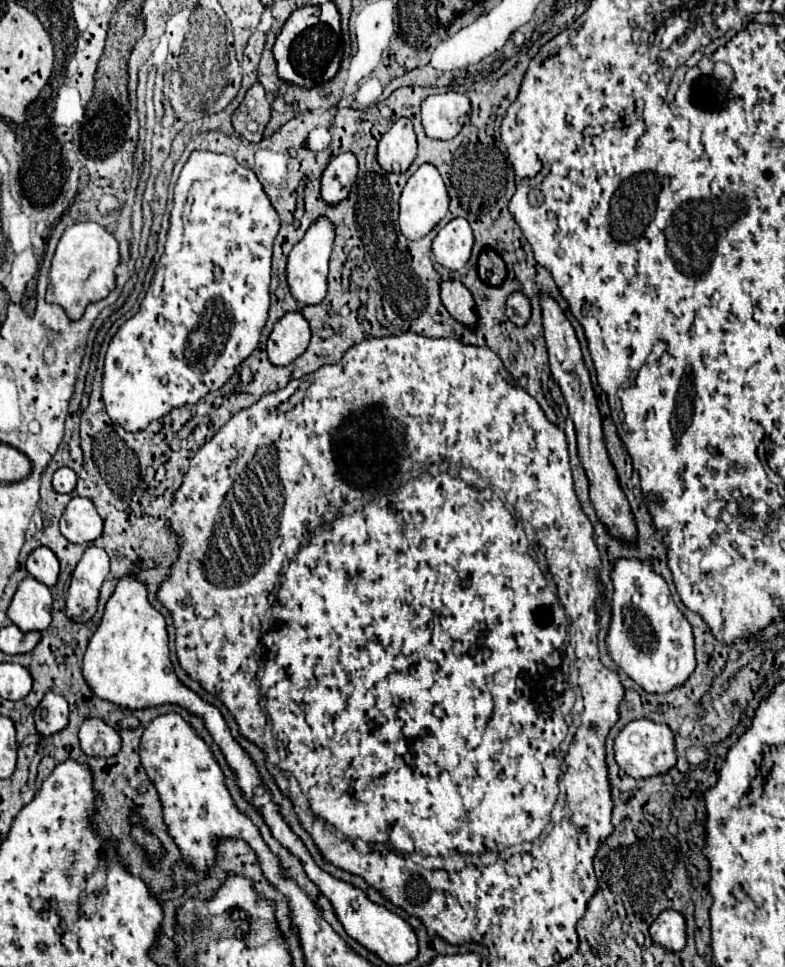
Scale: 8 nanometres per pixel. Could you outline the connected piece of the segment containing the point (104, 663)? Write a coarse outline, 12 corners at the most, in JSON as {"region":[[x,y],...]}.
{"region":[[119,580],[83,658],[95,696],[199,716],[247,802],[261,782],[221,712],[177,680],[165,618]]}

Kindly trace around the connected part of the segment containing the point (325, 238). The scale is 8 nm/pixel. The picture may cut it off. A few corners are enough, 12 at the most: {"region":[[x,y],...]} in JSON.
{"region":[[317,220],[287,258],[299,304],[327,294],[333,226]]}

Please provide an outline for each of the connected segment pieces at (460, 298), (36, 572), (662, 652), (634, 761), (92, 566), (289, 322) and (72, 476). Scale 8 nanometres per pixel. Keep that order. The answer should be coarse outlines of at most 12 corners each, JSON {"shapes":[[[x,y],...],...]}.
{"shapes":[[[441,280],[441,300],[461,324],[475,324],[473,296],[461,280]],[[47,546],[29,554],[27,570],[51,588],[59,560]],[[617,560],[607,650],[651,694],[695,670],[693,632],[649,562]],[[633,720],[615,738],[615,760],[633,778],[677,764],[665,724]],[[89,546],[73,570],[65,614],[89,622],[109,574],[103,548]],[[301,312],[285,314],[267,340],[271,364],[287,366],[311,340]],[[59,468],[53,474],[57,492],[73,492],[77,474],[71,468]]]}

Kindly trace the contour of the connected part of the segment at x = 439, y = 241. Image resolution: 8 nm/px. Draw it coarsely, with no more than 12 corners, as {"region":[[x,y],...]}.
{"region":[[465,218],[447,222],[433,240],[435,260],[461,270],[473,248]]}

